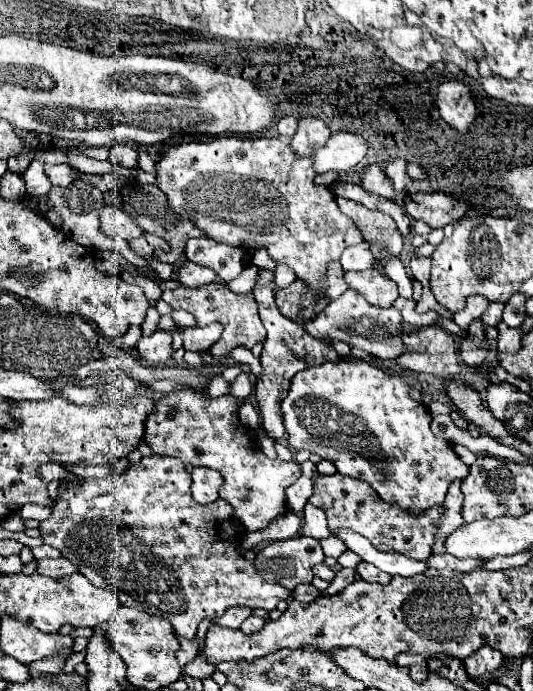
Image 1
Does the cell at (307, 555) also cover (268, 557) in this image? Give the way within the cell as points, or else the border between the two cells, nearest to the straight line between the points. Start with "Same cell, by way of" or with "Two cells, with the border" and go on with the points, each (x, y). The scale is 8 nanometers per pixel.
Same cell, by way of (287, 552)

